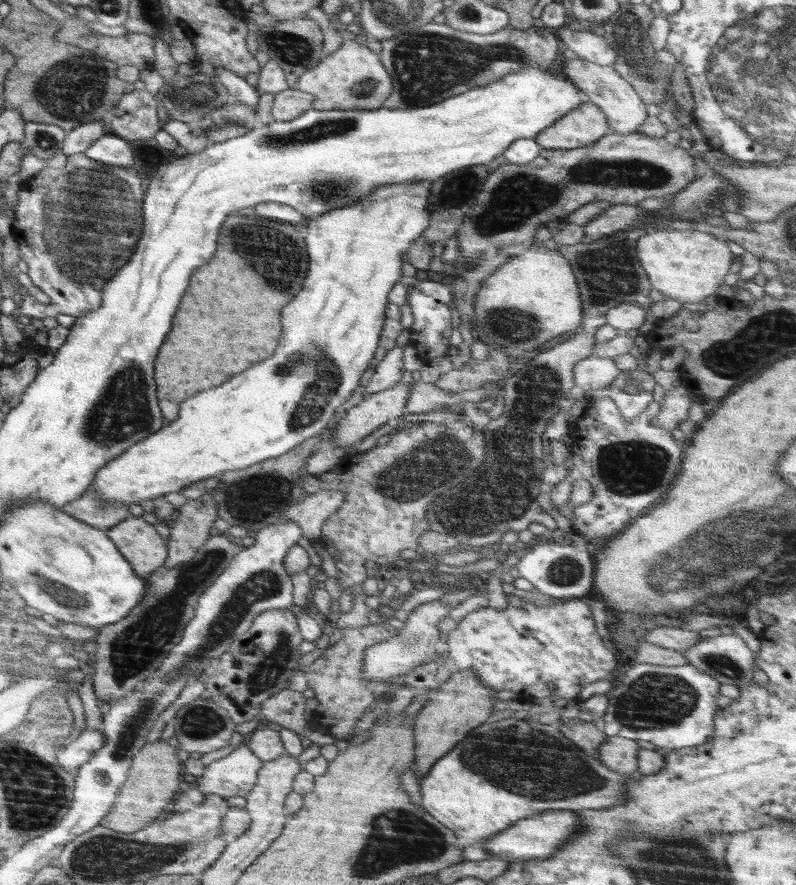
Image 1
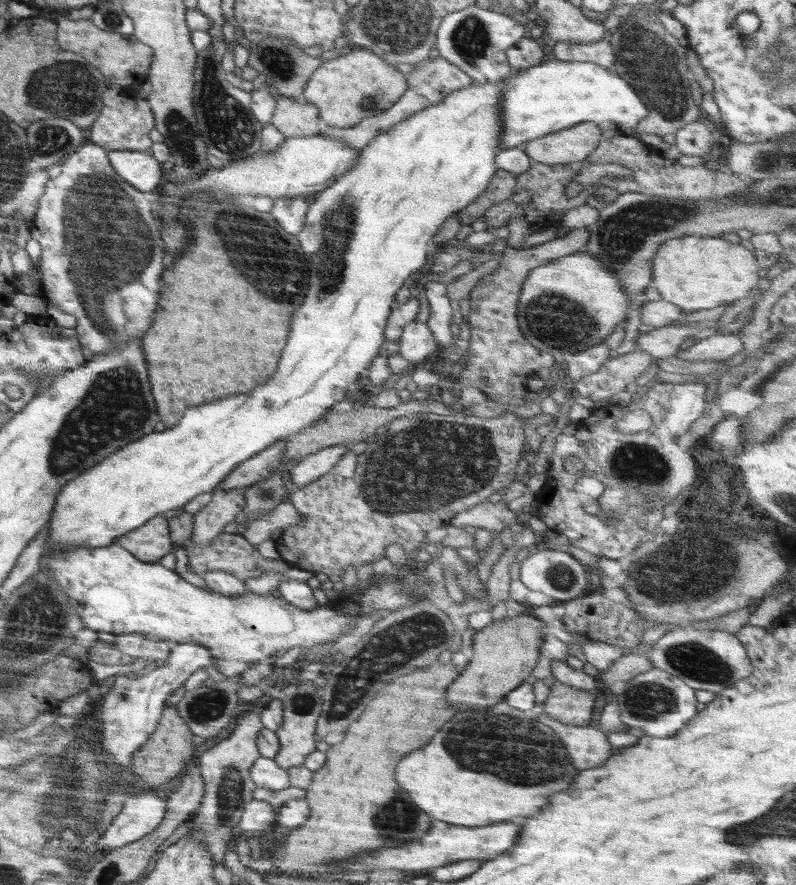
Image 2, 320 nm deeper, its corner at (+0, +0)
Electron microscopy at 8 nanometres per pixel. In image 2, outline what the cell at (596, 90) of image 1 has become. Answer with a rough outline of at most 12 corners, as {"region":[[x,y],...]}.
{"region":[[607,35],[592,44],[557,41],[553,59],[592,62],[612,69],[614,50]]}

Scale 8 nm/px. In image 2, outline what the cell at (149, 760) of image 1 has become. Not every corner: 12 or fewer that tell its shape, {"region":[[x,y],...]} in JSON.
{"region":[[166,706],[130,772],[153,790],[185,771],[193,732]]}

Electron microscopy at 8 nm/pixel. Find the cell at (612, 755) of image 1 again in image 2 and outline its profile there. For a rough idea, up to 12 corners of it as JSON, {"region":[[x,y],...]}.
{"region":[[535,715],[561,739],[569,762],[584,770],[613,751],[596,726],[564,724]]}

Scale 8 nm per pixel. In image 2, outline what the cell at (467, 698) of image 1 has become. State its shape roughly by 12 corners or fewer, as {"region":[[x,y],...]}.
{"region":[[531,613],[493,621],[448,688],[481,709],[532,674],[546,625]]}

